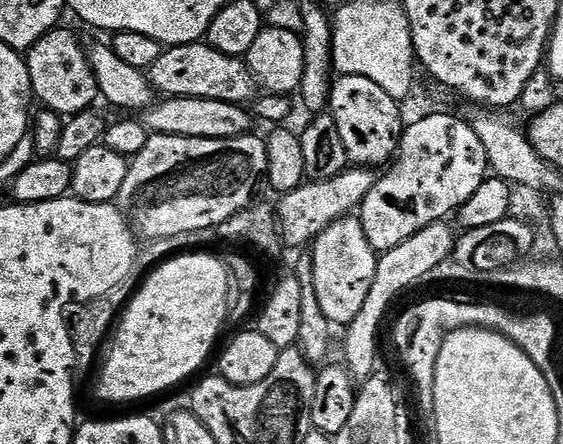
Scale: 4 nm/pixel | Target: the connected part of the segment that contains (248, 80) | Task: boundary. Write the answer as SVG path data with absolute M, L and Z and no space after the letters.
M203 41L161 49L158 60L146 73L153 87L170 98L209 98L248 104L252 97L251 102L257 97L258 83L248 71L247 61L226 56Z

